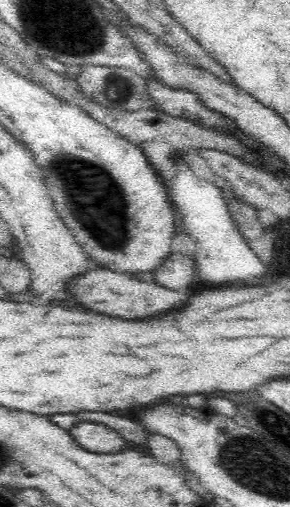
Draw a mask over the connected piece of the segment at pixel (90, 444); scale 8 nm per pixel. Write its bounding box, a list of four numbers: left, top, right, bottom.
[69,422,127,453]

